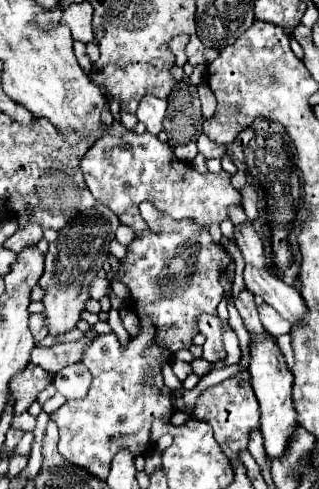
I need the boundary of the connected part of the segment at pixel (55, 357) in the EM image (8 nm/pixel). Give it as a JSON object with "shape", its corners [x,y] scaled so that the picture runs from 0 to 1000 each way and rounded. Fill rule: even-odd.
{"shape":[[[285,673],[273,677],[248,697],[229,701],[185,701],[166,710],[110,710],[97,722],[97,742],[135,751],[154,763],[179,763],[185,755],[248,742],[260,730],[260,714],[304,689],[304,681]]]}

